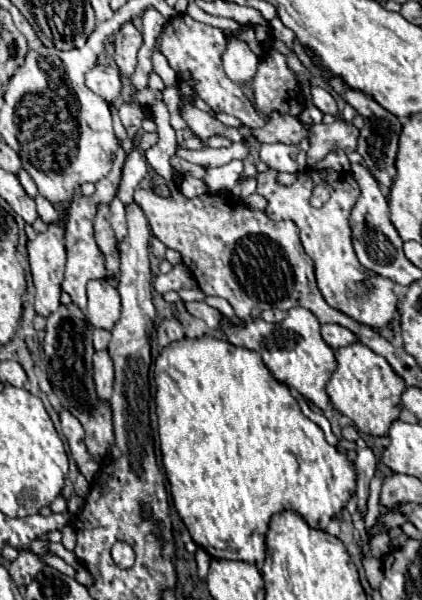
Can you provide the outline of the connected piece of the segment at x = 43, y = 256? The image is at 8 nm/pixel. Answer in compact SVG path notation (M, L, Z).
M49 223L45 233L27 241L27 253L35 283L35 311L49 317L59 307L61 281L65 271L65 229Z

